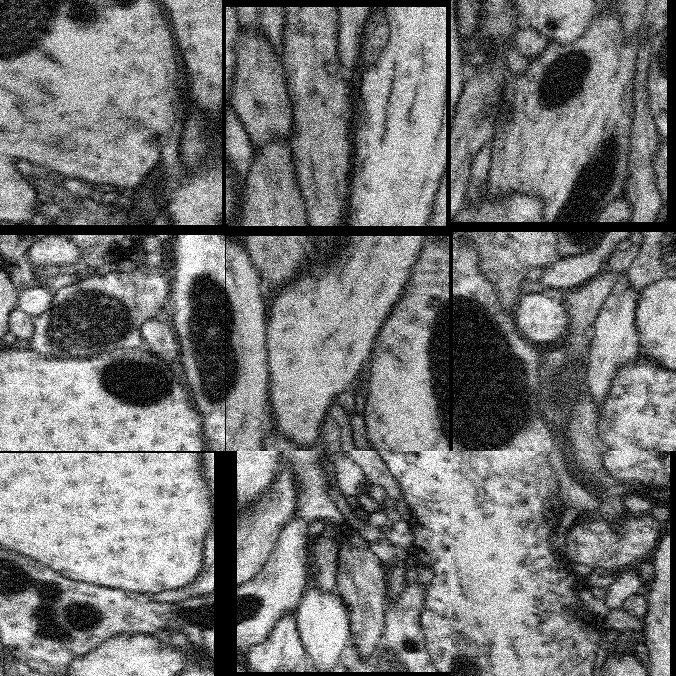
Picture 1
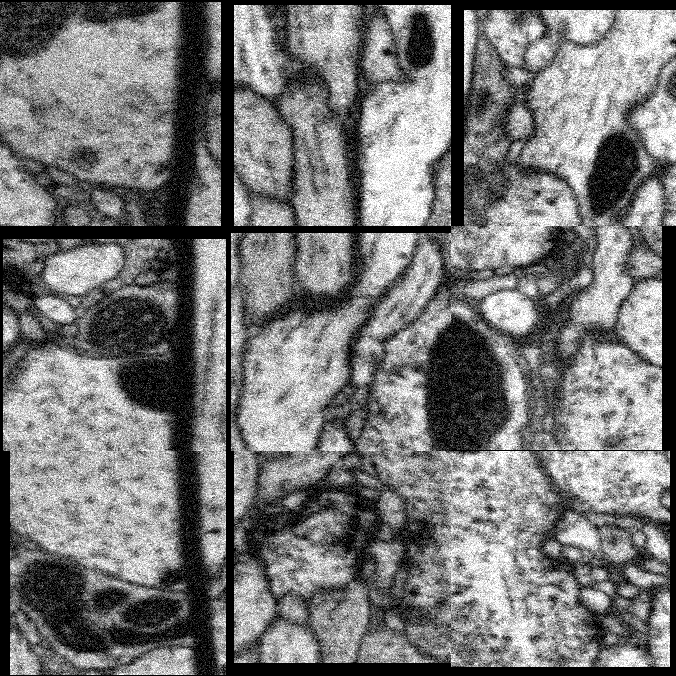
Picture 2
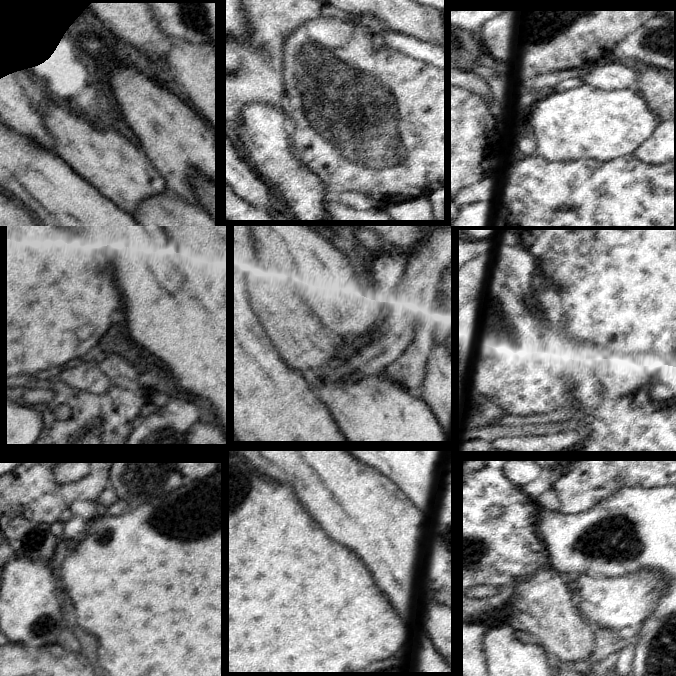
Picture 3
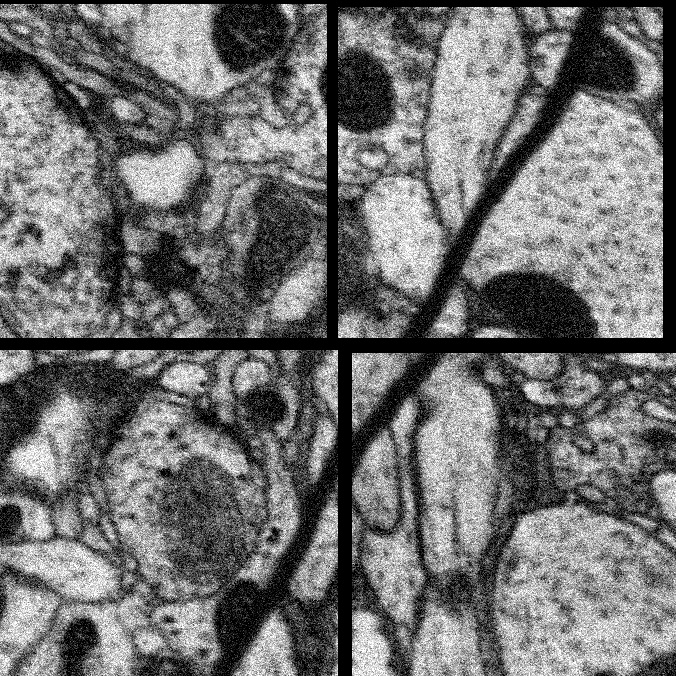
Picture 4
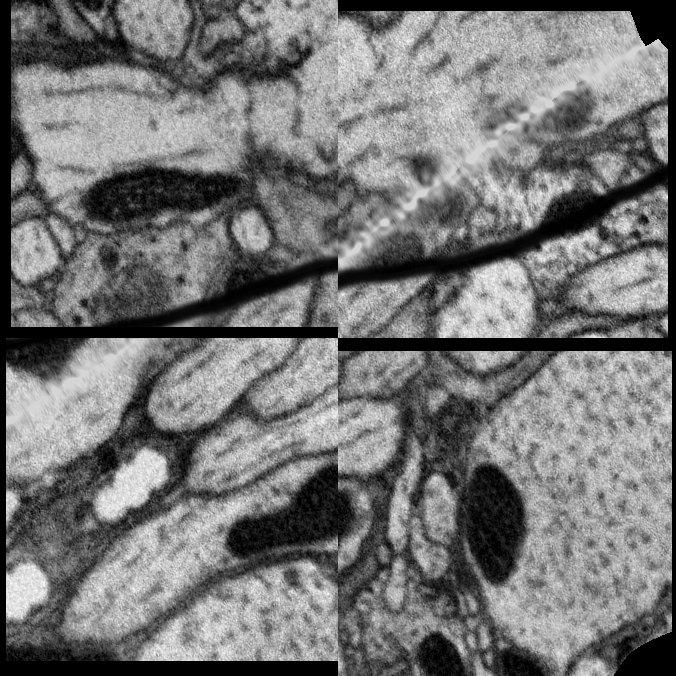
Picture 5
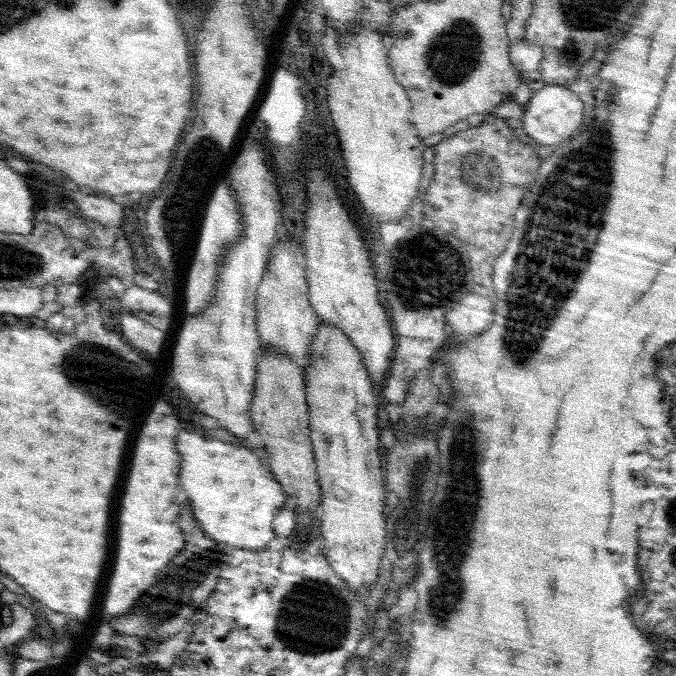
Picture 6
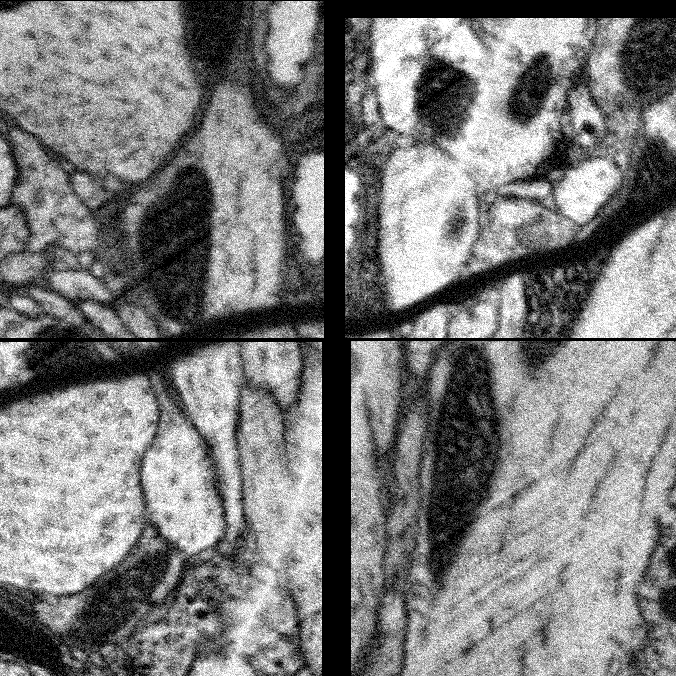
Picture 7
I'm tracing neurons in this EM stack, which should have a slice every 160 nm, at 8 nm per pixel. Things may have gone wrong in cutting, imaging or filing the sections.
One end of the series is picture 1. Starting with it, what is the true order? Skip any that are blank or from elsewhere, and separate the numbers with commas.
1, 2, 3, 4, 5, 6, 7

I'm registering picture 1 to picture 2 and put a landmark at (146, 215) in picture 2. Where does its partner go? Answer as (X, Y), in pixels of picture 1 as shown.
(116, 213)

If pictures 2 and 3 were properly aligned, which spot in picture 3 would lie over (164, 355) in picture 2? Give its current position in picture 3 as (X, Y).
(186, 480)

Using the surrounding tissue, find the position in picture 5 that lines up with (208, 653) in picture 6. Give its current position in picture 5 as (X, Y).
(663, 261)

